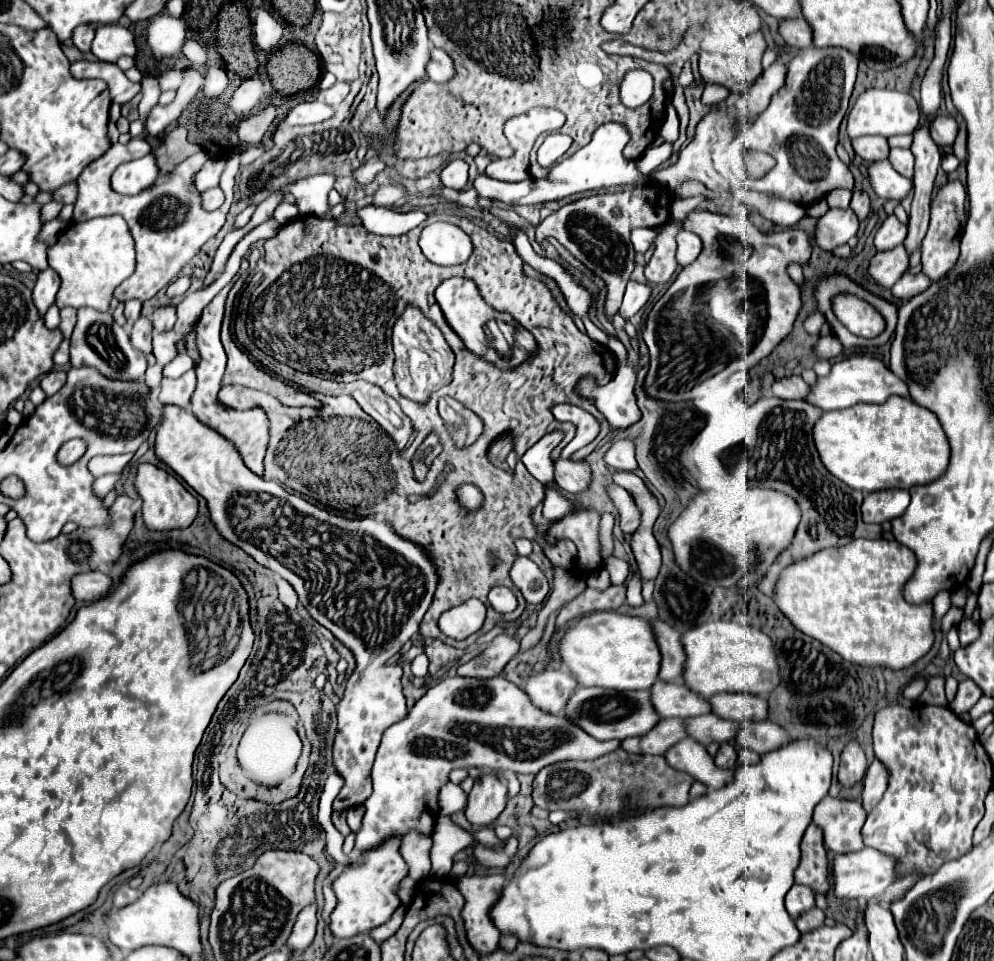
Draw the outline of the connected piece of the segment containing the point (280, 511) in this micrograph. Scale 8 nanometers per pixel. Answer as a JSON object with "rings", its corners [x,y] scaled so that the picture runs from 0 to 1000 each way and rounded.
{"rings":[[[178,422],[164,425],[164,441],[158,447],[156,470],[172,489],[176,489],[198,514],[202,514],[208,520],[208,527],[212,529],[210,535],[218,554],[222,554],[226,562],[238,566],[238,570],[255,579],[259,587],[287,601],[297,612],[301,626],[309,633],[313,643],[327,651],[345,672],[349,672],[355,678],[357,697],[349,708],[347,722],[339,735],[335,797],[337,803],[347,812],[347,816],[341,828],[337,830],[335,841],[349,843],[365,837],[373,828],[373,799],[383,766],[393,753],[409,745],[407,724],[401,712],[403,697],[387,695],[387,691],[395,681],[403,676],[403,672],[409,666],[413,666],[422,658],[422,649],[428,637],[432,635],[432,629],[436,626],[442,608],[440,591],[434,587],[436,581],[422,566],[415,566],[405,558],[399,558],[399,554],[395,554],[395,549],[391,549],[391,545],[387,543],[381,543],[371,537],[357,541],[337,537],[325,529],[319,529],[317,524],[311,524],[307,518],[299,514],[291,514],[279,502],[267,502],[263,495],[246,487],[242,472],[238,470],[238,466],[234,466],[230,458],[226,458],[220,450],[212,447],[210,443],[202,441],[192,429],[182,427]]]}

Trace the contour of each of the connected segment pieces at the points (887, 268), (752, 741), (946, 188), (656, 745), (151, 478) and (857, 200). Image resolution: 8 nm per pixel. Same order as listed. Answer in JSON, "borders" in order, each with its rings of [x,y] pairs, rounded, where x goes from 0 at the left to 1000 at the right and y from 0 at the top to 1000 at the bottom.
{"borders":[[[[902,256],[892,262],[882,262],[874,277],[874,285],[888,300],[896,300],[912,281],[914,281],[914,262],[910,262],[910,256]]],[[[776,749],[770,751],[749,751],[741,764],[741,770],[747,778],[760,780],[762,785],[770,785],[770,783],[778,783],[780,778],[788,778],[790,774],[794,774],[794,768],[790,758],[786,758],[784,753],[778,753]]],[[[953,187],[941,202],[939,210],[937,210],[937,231],[935,231],[935,239],[933,246],[929,250],[929,266],[927,266],[927,275],[929,275],[929,283],[939,289],[945,291],[947,287],[951,287],[963,273],[965,266],[965,250],[969,246],[969,237],[971,237],[971,196],[965,187]]],[[[669,747],[669,749],[665,749],[661,753],[661,758],[657,758],[649,766],[627,770],[625,778],[635,783],[635,785],[667,787],[675,776],[679,776],[685,770],[689,770],[691,766],[693,764],[691,764],[691,758],[689,758],[689,749]]],[[[142,483],[136,508],[144,520],[144,543],[150,552],[180,552],[192,547],[198,537],[198,518],[168,489],[154,483]]],[[[860,198],[858,200],[858,208],[856,208],[856,216],[864,225],[864,229],[872,227],[872,223],[874,223],[874,204],[872,204],[872,200]]]]}

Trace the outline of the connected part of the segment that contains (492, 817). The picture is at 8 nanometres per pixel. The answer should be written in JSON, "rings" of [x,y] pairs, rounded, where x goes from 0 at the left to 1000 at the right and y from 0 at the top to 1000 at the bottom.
{"rings":[[[488,805],[486,810],[478,812],[478,818],[472,824],[468,849],[476,860],[494,860],[506,845],[508,835],[510,816],[500,812],[496,805]]]}

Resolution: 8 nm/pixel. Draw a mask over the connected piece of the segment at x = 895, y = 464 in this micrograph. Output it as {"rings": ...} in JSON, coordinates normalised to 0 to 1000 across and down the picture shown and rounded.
{"rings":[[[896,412],[890,420],[860,420],[858,425],[828,429],[818,445],[818,454],[830,487],[854,508],[866,512],[882,512],[890,508],[914,510],[916,506],[935,504],[947,497],[947,493],[951,493],[951,487],[955,487],[955,460],[951,458],[947,439],[943,437],[943,433],[939,433],[939,429],[927,425],[916,414]]]}

